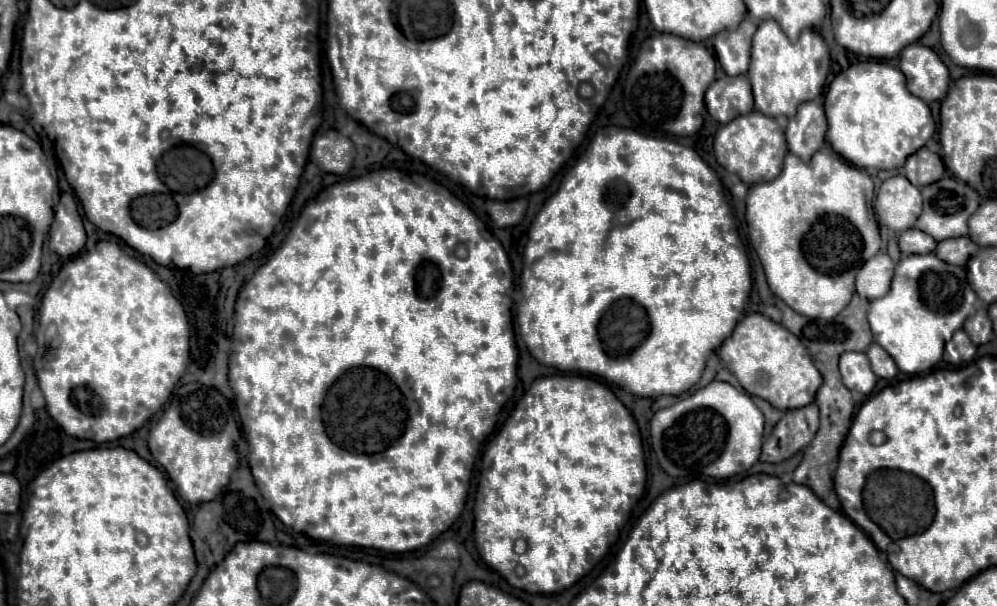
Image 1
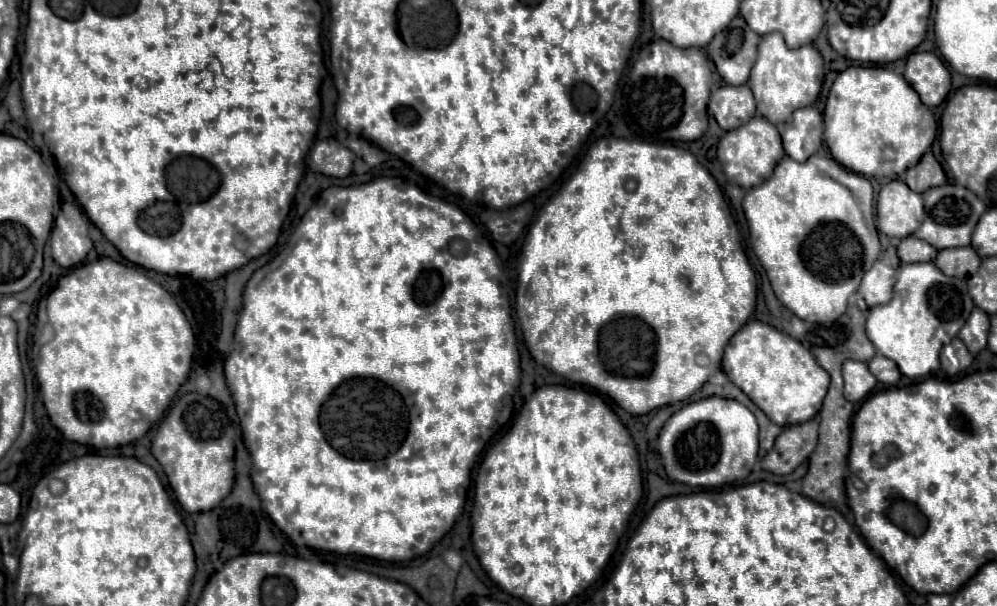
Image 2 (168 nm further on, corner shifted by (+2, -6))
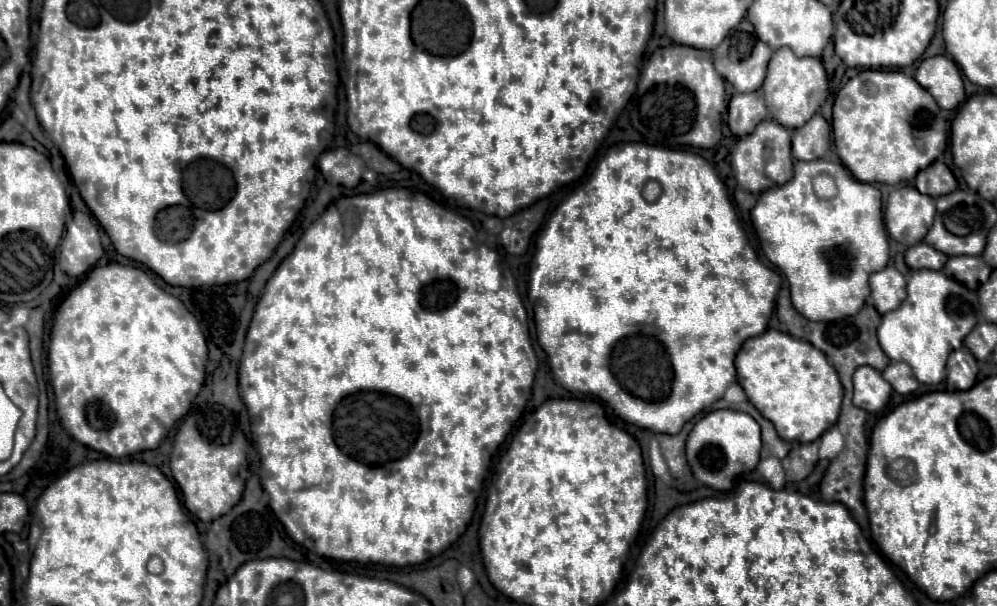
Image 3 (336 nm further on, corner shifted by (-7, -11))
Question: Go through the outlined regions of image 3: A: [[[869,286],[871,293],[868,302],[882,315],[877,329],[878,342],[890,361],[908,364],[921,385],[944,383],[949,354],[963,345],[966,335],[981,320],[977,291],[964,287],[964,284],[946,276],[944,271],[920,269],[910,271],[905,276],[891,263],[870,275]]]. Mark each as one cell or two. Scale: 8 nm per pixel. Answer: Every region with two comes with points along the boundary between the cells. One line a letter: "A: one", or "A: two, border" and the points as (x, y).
A: two, border (907, 276), (904, 298), (894, 309), (882, 315)

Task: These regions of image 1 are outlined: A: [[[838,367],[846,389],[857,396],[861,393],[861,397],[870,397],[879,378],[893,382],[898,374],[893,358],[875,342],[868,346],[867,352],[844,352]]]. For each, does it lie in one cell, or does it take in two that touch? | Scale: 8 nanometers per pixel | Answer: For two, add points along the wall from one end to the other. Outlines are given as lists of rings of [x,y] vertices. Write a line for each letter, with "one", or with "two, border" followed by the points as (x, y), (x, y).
A: two, border (866, 352), (870, 368), (878, 378)

